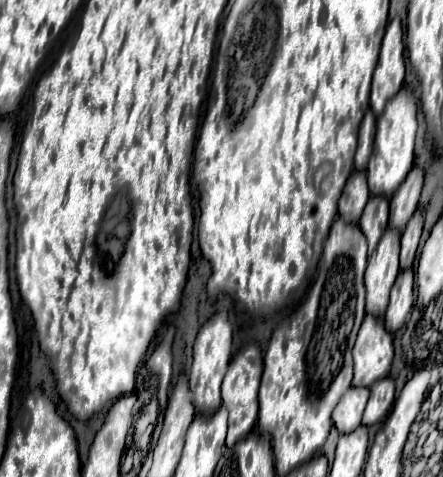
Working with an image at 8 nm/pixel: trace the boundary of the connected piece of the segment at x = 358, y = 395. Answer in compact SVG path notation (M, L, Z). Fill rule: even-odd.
M350 388L342 396L342 400L332 412L332 422L340 434L350 434L352 430L356 430L356 426L362 424L362 414L368 398L370 398L368 388Z

